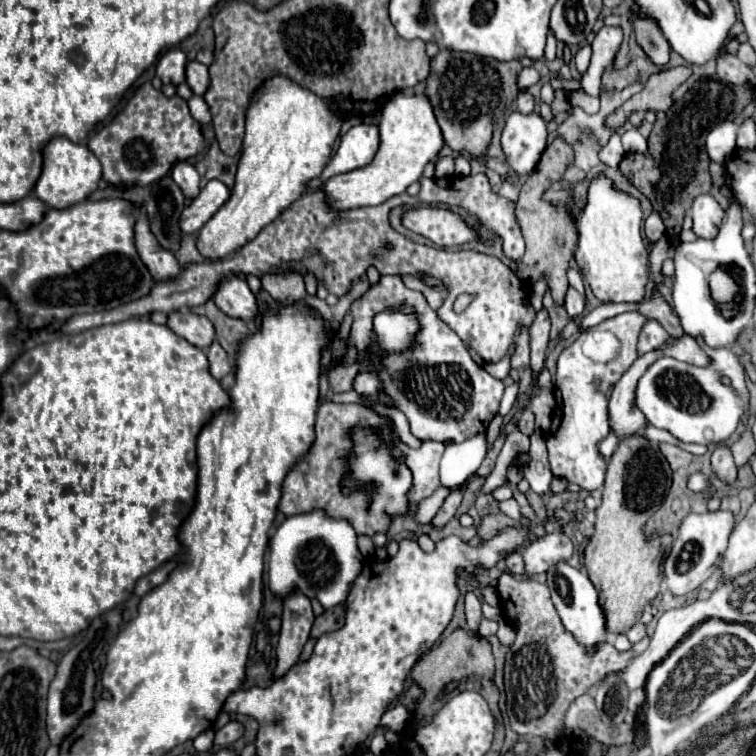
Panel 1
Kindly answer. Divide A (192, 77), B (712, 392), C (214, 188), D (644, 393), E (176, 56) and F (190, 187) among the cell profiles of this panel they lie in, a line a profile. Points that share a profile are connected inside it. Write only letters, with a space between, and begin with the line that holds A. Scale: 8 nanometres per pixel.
A
B D
C
E
F

